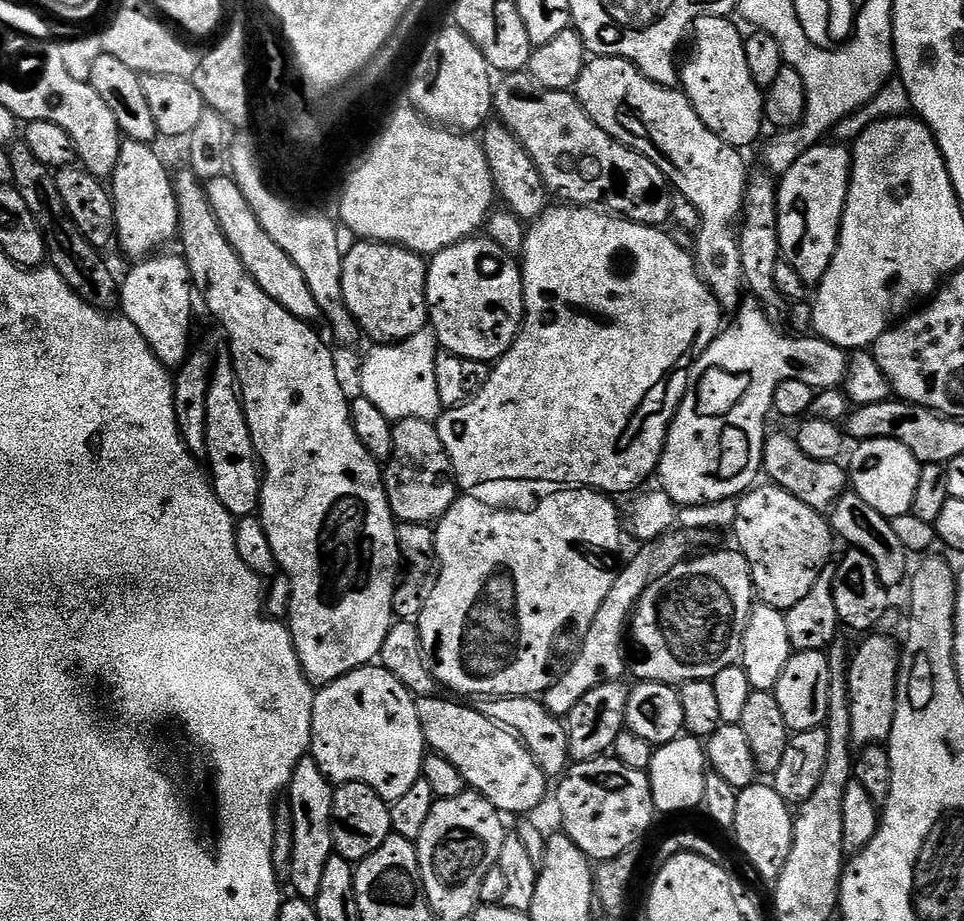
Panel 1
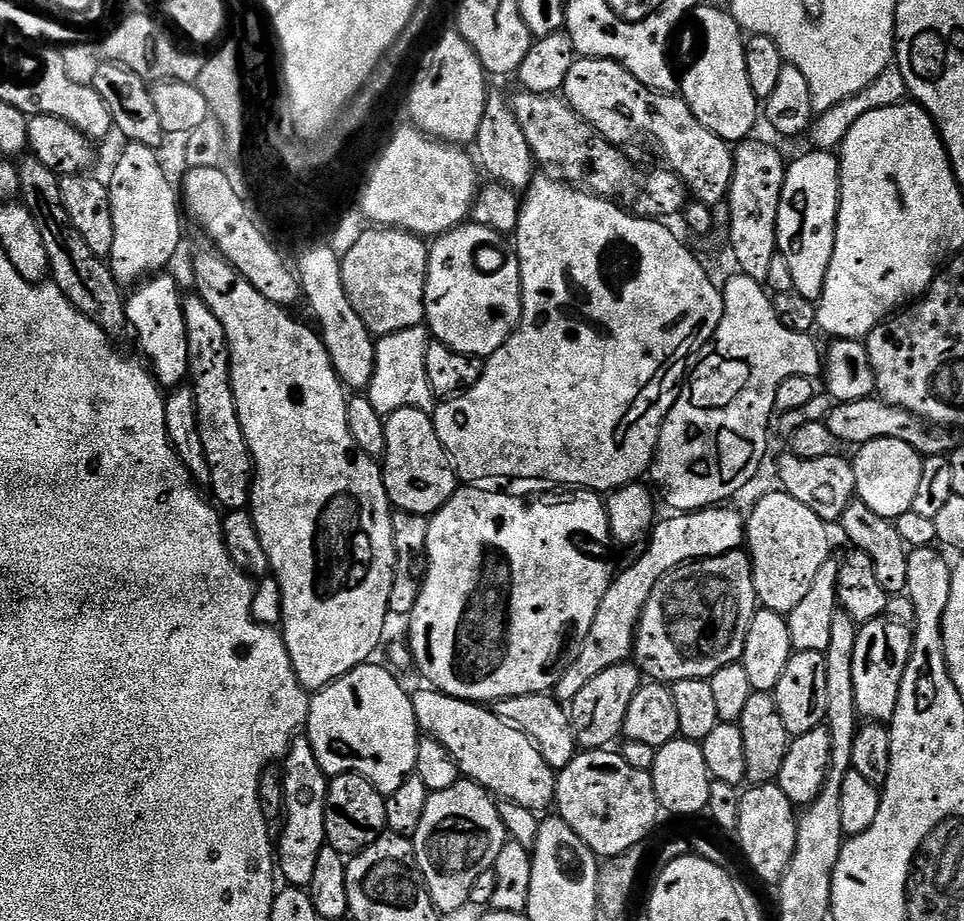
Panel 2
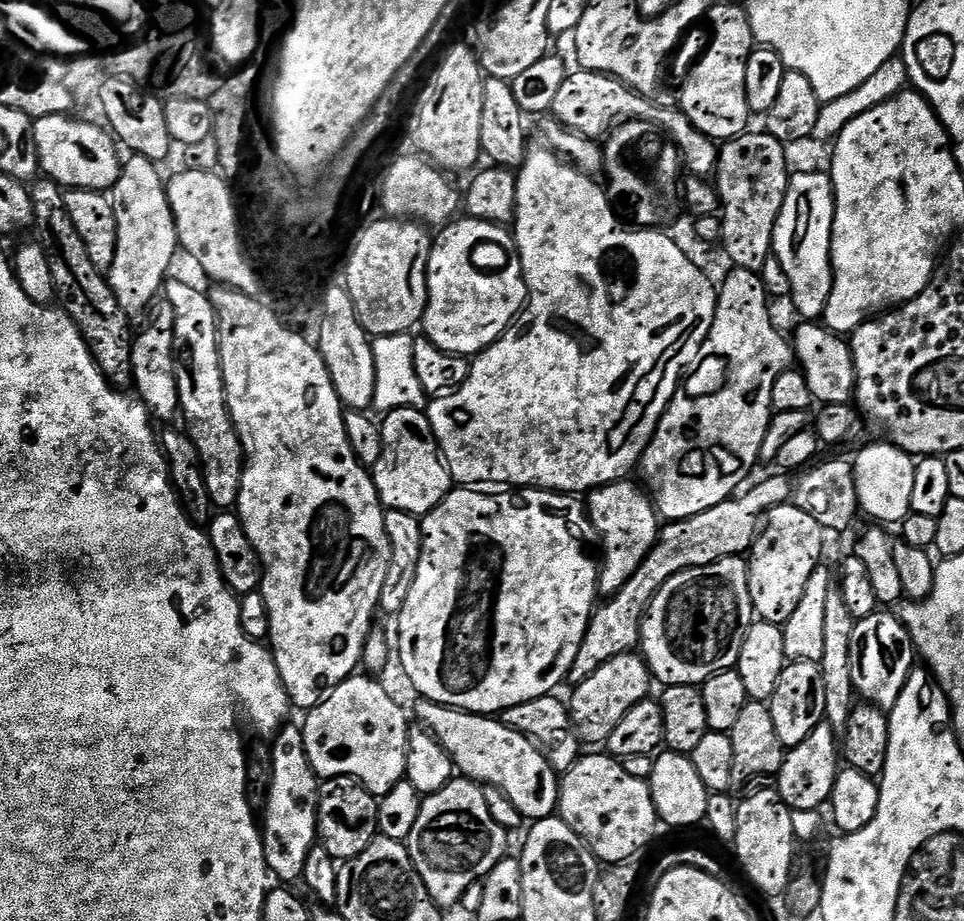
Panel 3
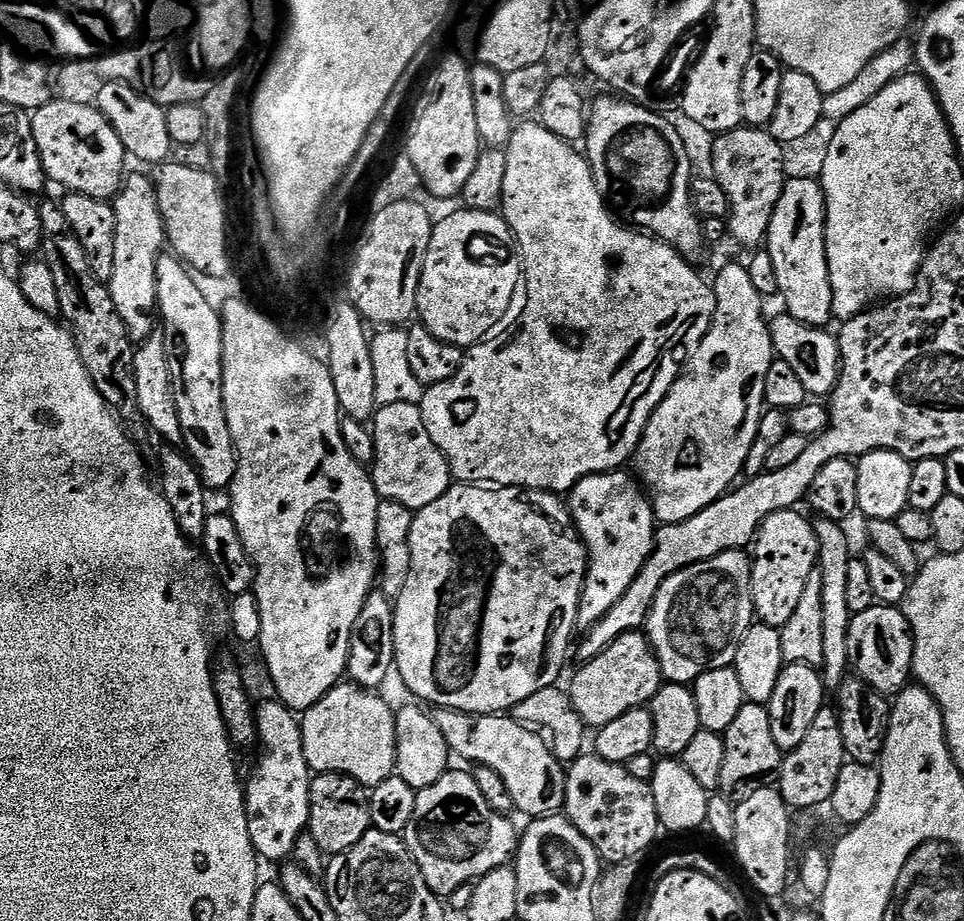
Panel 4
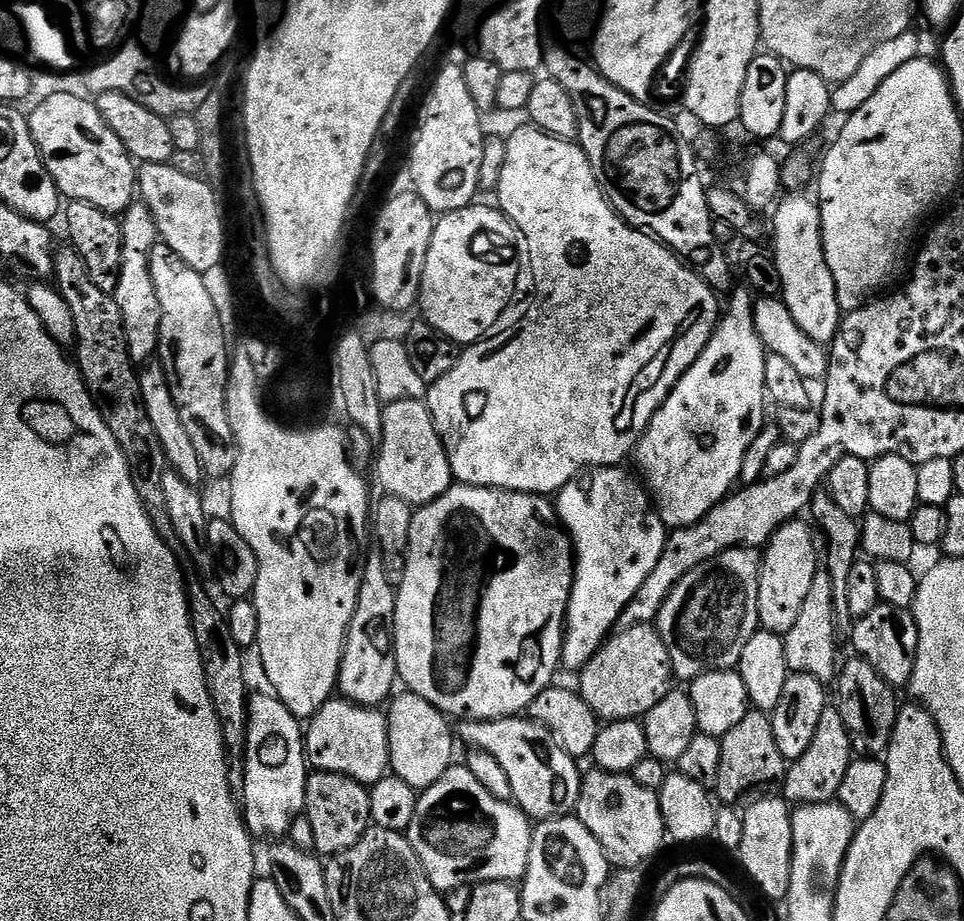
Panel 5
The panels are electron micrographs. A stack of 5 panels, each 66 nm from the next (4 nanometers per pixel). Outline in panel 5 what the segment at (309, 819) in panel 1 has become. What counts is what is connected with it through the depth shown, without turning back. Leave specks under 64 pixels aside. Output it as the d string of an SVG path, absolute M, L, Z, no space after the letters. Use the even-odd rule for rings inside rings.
M253 691L248 698L248 733L246 734L246 744L244 748L244 761L242 769L244 769L244 796L242 792L242 815L244 824L248 827L249 833L253 837L259 836L276 836L272 838L287 837L290 826L294 822L296 816L304 815L304 803L306 802L306 782L310 775L310 765L306 759L306 732L302 727L302 721L294 714L290 714L290 710L286 710L286 706L271 691L264 692Z

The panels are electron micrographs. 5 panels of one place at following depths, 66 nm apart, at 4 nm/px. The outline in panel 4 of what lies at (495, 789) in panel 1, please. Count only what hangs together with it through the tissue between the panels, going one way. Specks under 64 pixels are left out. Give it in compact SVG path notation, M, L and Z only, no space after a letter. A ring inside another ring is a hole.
M442 708L435 713L434 719L455 755L457 752L472 766L494 770L494 774L506 782L506 790L510 790L510 798L514 798L517 813L525 812L528 818L539 818L557 815L563 809L568 774L543 735L523 728L508 714L475 717L471 712Z

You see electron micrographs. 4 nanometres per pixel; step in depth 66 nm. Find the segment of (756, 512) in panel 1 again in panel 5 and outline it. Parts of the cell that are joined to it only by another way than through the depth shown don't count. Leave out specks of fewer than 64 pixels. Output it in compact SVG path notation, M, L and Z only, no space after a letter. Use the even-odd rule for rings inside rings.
M797 518L777 528L762 552L758 582L760 628L779 636L783 636L790 630L790 626L794 626L794 622L798 622L798 614L802 614L802 602L806 602L806 594L810 594L810 586L818 571L818 552L816 556L813 529L802 521Z

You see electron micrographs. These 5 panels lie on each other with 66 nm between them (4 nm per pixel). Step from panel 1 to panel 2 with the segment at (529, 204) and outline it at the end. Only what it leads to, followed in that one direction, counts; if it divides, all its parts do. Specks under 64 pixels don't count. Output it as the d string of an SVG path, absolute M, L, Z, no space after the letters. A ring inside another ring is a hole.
M496 90L488 93L486 110L482 114L482 126L478 126L474 141L474 152L478 157L479 167L485 173L488 171L493 181L513 188L518 194L527 192L537 175L538 161L530 150L530 142L526 142L526 134L522 134L522 126L518 126L518 118L514 114L509 97L499 96Z

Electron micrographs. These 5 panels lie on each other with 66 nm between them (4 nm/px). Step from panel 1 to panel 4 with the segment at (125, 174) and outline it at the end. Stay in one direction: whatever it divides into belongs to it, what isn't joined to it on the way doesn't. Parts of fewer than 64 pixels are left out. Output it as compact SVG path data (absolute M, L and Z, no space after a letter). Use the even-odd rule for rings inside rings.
M132 176L125 179L119 195L114 198L116 209L116 234L114 254L114 274L106 281L110 294L114 298L114 306L118 306L118 314L126 322L128 333L133 344L139 346L152 337L157 331L160 320L160 303L158 302L158 262L166 252L166 233L160 203L156 197L156 185L153 177Z

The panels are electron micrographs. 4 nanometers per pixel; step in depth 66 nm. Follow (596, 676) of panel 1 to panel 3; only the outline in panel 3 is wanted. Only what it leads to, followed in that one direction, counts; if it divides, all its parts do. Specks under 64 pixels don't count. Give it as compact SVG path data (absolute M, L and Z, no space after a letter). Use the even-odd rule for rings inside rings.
M776 475L780 476L766 477L745 496L737 495L733 499L724 500L718 506L710 506L710 510L702 510L702 514L694 514L685 520L673 520L661 527L656 545L650 550L642 566L634 570L634 574L620 590L607 597L606 602L593 611L592 621L588 624L582 646L578 650L578 658L574 658L574 666L568 671L568 680L573 685L590 678L590 674L594 674L598 666L610 662L610 658L618 658L623 652L633 651L639 645L640 626L648 605L674 574L710 566L710 562L718 562L722 558L744 556L751 549L761 527L762 517L769 509L787 504L792 499L793 481L784 477L787 475Z

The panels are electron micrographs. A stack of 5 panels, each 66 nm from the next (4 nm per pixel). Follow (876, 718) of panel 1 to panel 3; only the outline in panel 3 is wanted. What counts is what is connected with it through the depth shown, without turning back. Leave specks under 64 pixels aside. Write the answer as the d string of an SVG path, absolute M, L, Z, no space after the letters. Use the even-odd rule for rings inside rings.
M877 610L856 621L850 638L850 670L857 693L867 703L891 710L917 663L918 653L908 627L892 610ZM916 660L916 661L915 661Z

